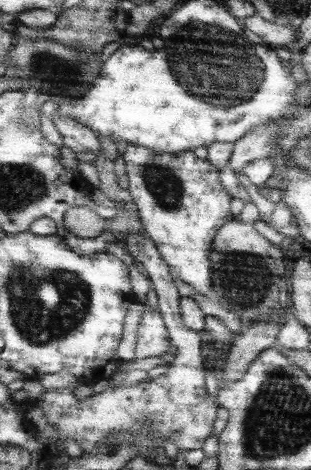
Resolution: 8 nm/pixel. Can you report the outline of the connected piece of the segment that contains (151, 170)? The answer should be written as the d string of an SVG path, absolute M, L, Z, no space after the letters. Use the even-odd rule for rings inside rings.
M131 145L125 147L122 159L125 162L125 175L129 184L126 191L131 194L131 200L137 208L143 235L156 246L159 256L170 267L170 273L177 277L177 281L183 281L197 293L205 295L211 287L211 264L208 254L215 231L232 218L229 203L233 197L221 186L218 170L205 159L195 157L192 152L155 154L145 147Z

